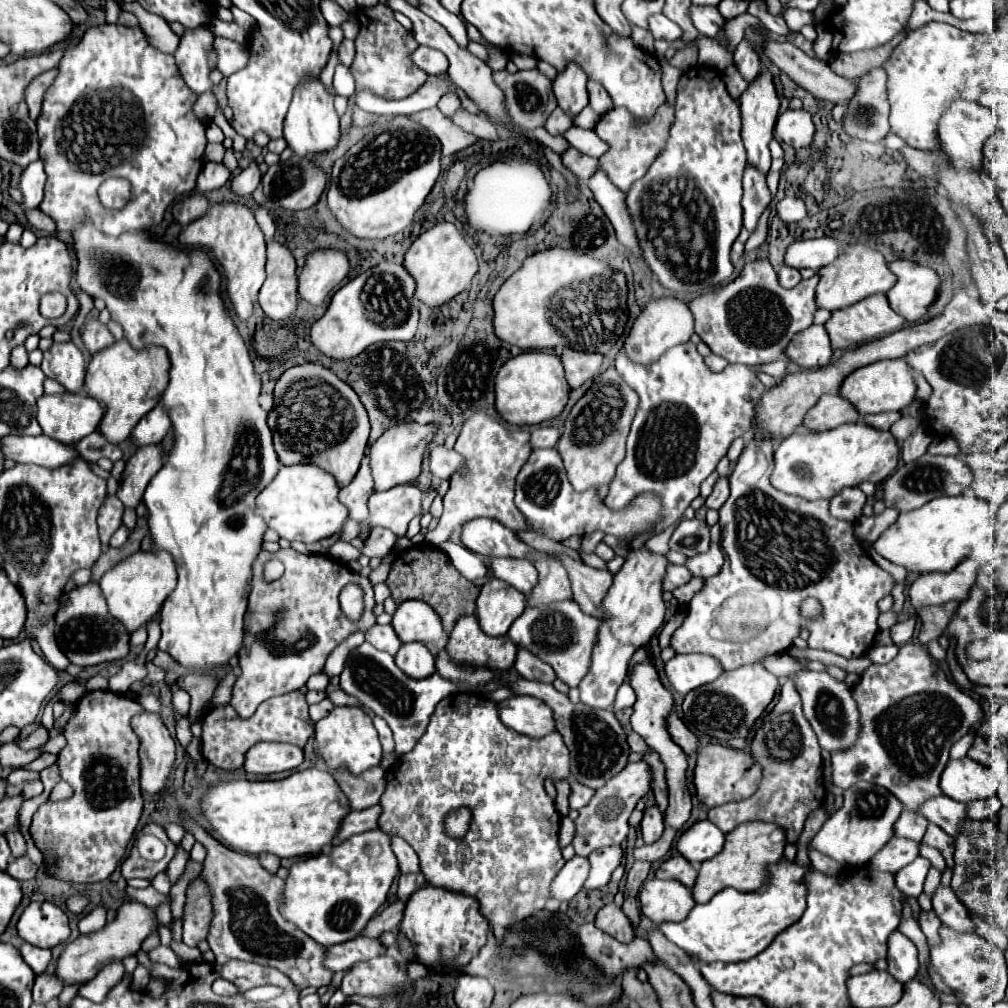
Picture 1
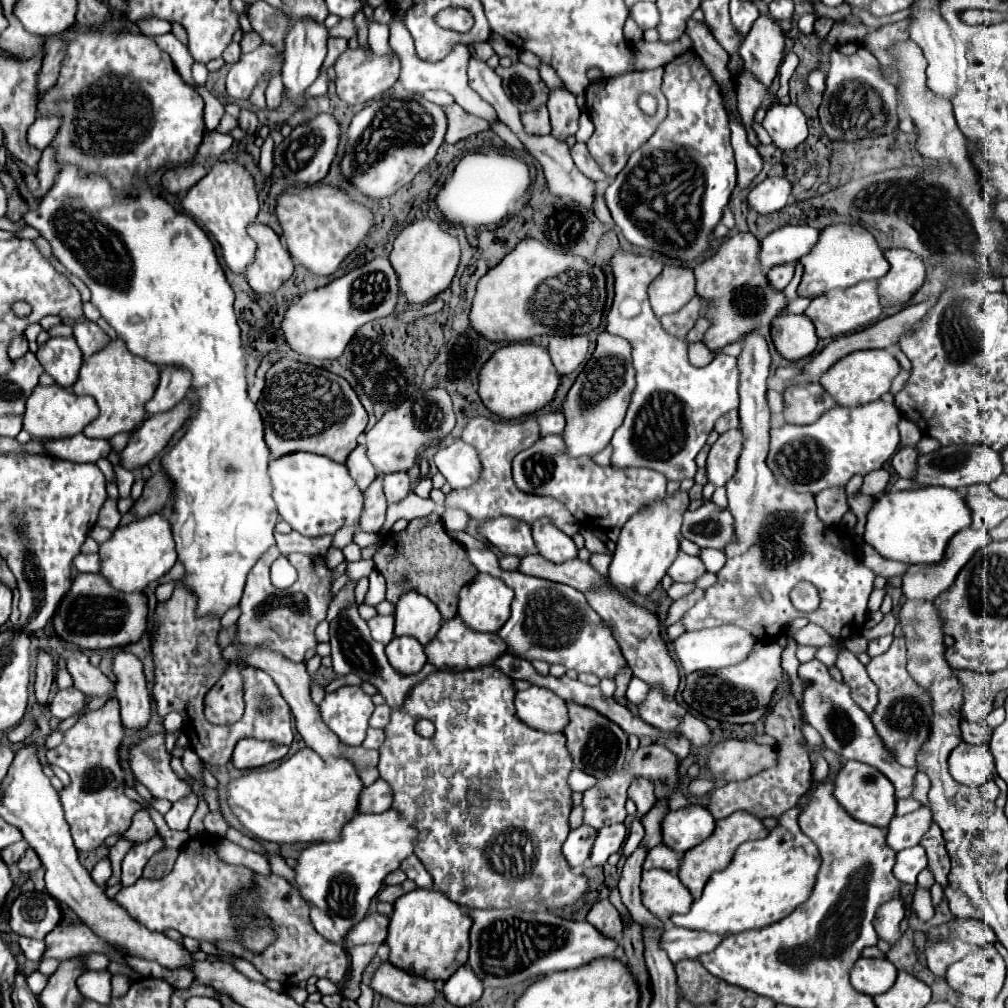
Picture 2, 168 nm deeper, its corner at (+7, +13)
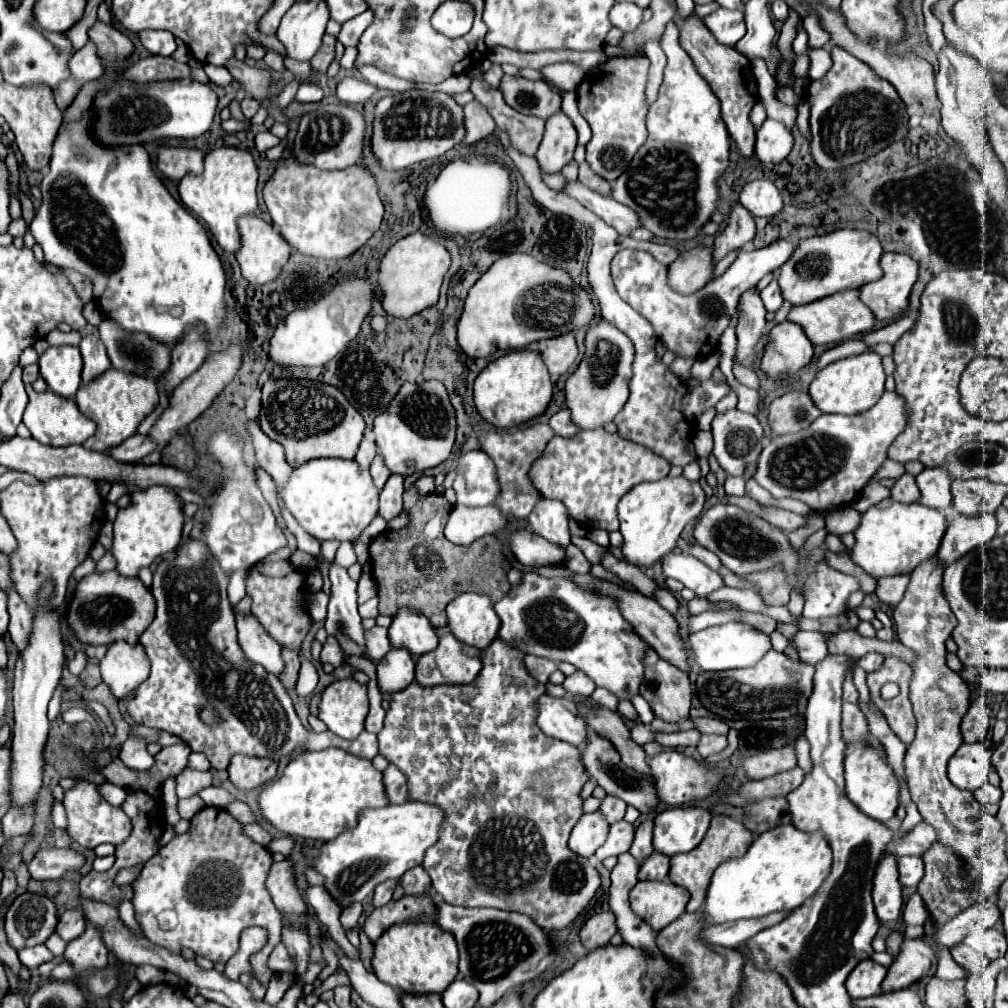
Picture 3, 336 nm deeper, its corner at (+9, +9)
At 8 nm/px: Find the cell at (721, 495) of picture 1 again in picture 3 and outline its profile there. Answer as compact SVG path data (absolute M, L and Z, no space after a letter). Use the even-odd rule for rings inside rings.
M731 410L717 414L713 420L713 456L727 476L741 476L749 462L761 454L763 428L759 420L747 412Z

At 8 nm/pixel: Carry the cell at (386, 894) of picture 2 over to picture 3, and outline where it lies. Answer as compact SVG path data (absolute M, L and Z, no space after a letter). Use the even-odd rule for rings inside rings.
M421 866L405 872L399 882L401 882L401 888L403 888L405 896L423 896L425 888L431 886L431 880Z

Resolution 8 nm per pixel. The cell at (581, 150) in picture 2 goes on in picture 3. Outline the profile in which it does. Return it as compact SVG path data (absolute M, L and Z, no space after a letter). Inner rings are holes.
M587 162L579 164L579 180L581 180L585 186L593 188L595 192L601 192L603 196L607 196L607 194L609 194L611 184L609 184L609 182L605 182L601 176L597 176L597 174L589 168L589 164L587 164Z

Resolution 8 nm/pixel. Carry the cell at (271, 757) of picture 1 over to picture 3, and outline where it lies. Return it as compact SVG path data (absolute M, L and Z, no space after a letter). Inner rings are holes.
M235 754L227 770L229 770L229 780L239 790L253 790L275 776L277 762L271 758L251 758Z

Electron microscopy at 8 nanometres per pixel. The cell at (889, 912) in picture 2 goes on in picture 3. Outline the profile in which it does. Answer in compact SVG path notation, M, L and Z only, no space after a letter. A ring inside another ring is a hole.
M893 854L885 856L881 860L881 868L877 870L875 882L873 882L873 900L875 900L875 912L879 922L893 922L901 914L903 896L901 896L901 884L897 874L897 860Z

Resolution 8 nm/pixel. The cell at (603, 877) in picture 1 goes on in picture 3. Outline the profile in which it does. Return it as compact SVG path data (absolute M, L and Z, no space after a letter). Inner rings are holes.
M625 820L611 824L607 842L605 842L601 848L597 848L595 856L597 856L599 860L605 860L605 858L609 858L609 856L619 856L619 854L627 852L627 850L629 850L629 844L633 842L633 832L635 832L635 830L633 830L633 824L629 824L629 822L625 822Z

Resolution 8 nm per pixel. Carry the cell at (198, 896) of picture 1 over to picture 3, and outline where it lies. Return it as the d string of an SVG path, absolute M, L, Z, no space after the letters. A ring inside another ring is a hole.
M207 806L191 818L191 826L185 834L173 838L145 864L139 878L131 884L135 918L149 940L171 952L179 952L187 946L197 956L223 964L237 952L241 930L249 926L267 928L269 942L249 958L255 972L253 976L267 986L271 976L265 972L265 960L281 942L283 930L281 912L275 910L265 888L269 864L273 864L269 850L243 836L241 824L227 810Z

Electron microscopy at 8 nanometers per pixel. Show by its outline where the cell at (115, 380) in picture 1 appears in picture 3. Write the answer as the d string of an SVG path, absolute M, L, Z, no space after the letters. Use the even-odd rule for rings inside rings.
M109 368L89 384L81 384L75 396L77 408L97 424L97 432L89 440L85 440L83 446L87 450L101 452L113 444L121 444L123 440L127 440L137 432L139 422L157 406L157 400L159 400L159 394L157 394L155 380L149 380L133 372L117 370L117 368Z

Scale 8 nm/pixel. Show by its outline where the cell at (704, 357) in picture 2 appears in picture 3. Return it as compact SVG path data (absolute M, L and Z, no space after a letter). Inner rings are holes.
M675 358L671 368L677 370L683 376L683 380L687 382L687 380L691 380L691 366L693 366L693 362L695 362L695 358Z

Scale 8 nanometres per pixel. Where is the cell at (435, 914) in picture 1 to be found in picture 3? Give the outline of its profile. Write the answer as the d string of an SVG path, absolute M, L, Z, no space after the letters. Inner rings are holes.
M407 920L405 924L393 924L377 942L373 954L375 976L403 992L437 992L441 994L459 974L457 942L451 932L445 932L431 920Z

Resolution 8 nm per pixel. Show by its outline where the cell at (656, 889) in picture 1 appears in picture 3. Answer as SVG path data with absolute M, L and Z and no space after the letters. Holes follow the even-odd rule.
M641 880L629 894L631 908L653 926L653 930L663 930L667 924L675 922L689 902L689 892L673 882Z

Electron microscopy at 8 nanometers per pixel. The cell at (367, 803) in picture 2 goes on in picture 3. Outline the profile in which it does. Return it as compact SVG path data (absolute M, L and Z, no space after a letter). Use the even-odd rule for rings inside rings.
M393 764L383 772L383 784L385 784L385 794L389 798L389 804L403 804L407 798L407 784L405 776L393 768Z

